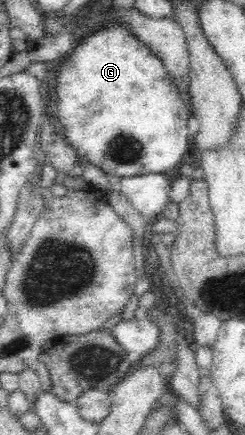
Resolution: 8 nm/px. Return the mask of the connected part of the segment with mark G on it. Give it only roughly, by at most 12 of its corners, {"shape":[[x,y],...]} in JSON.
{"shape":[[123,21],[79,37],[59,129],[105,173],[172,175],[190,111]]}

